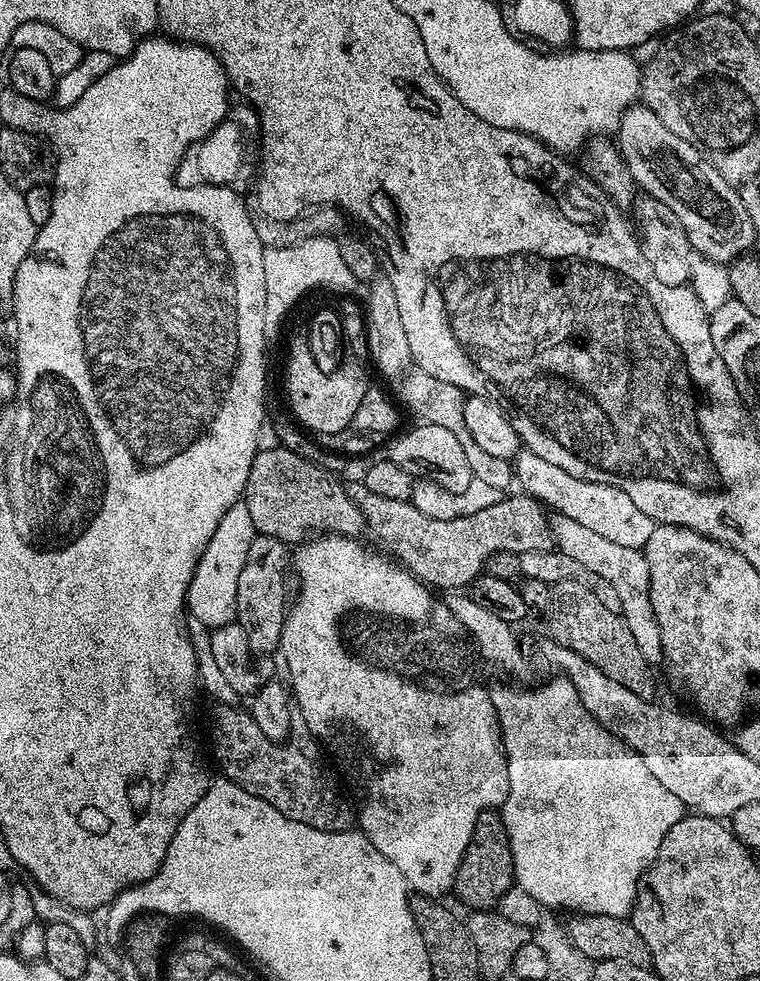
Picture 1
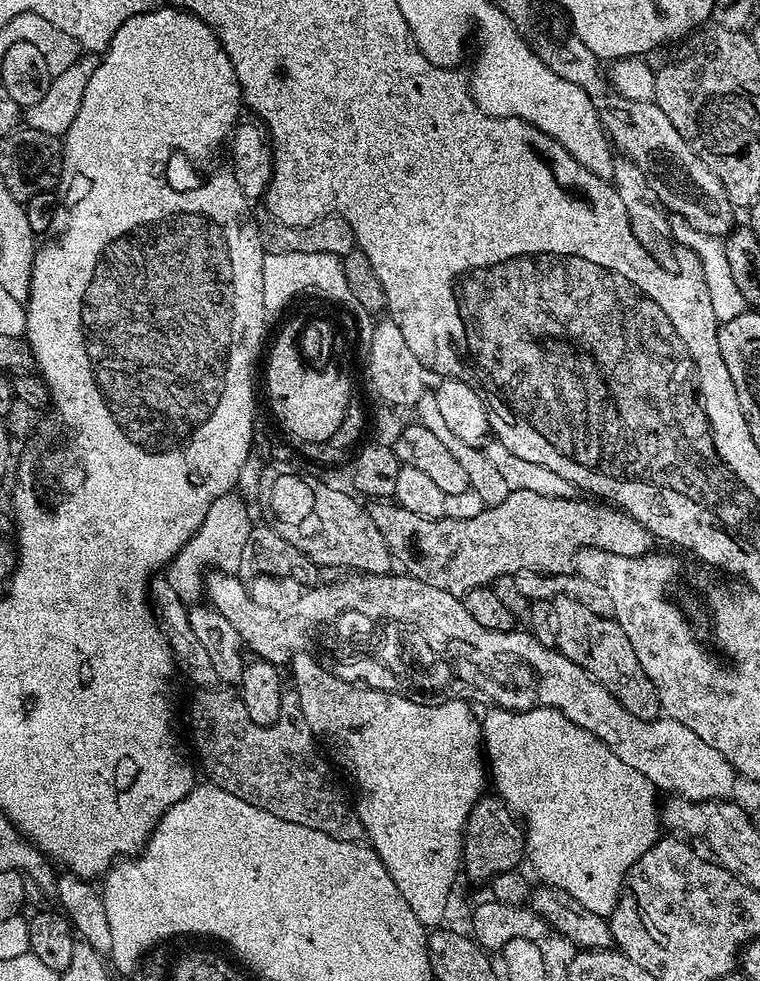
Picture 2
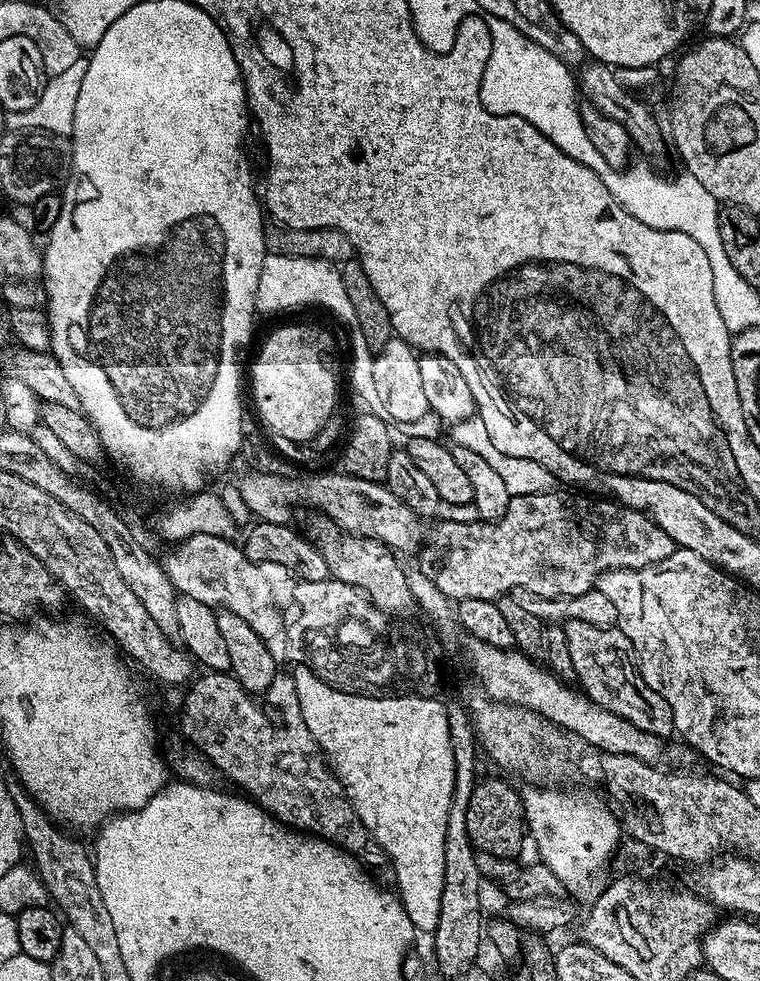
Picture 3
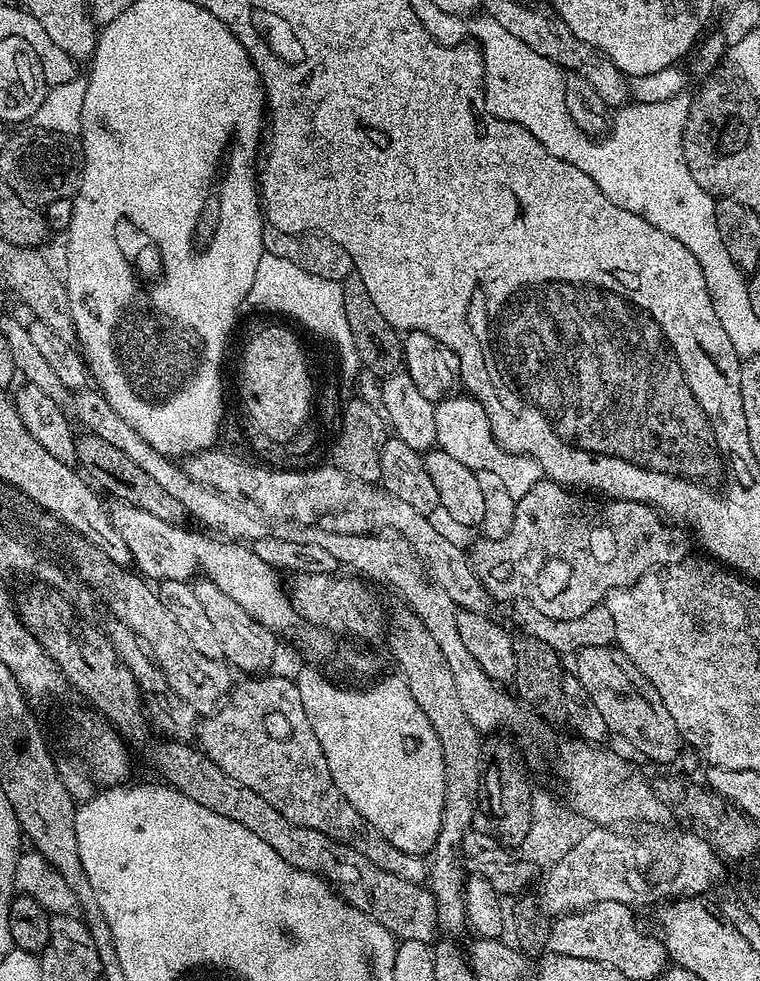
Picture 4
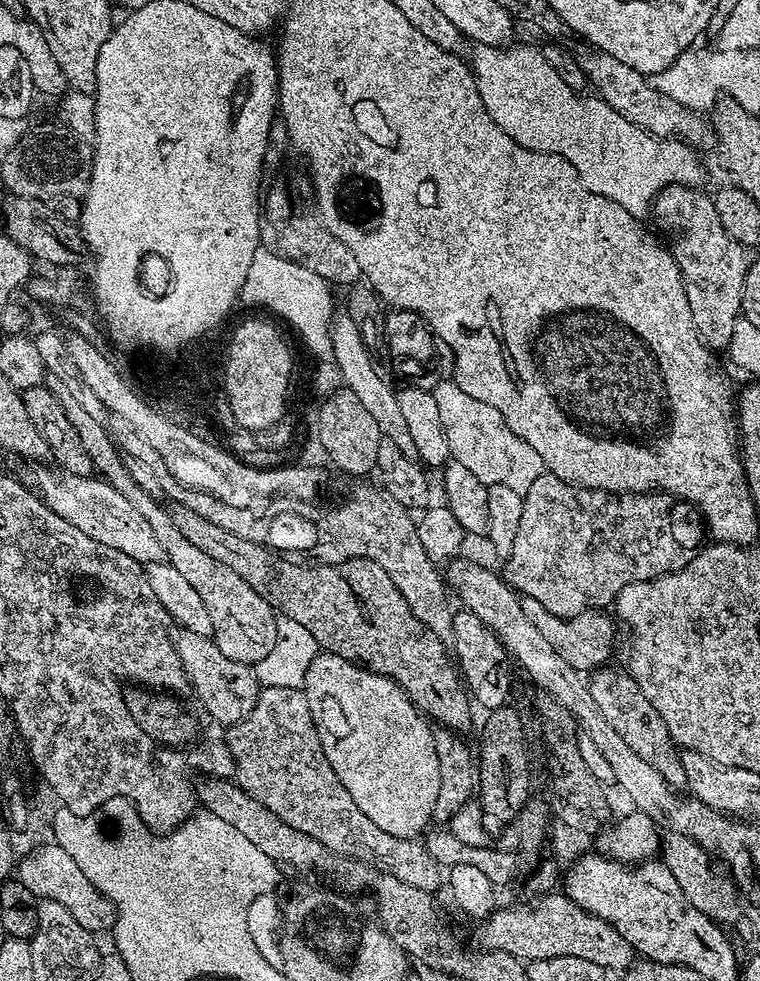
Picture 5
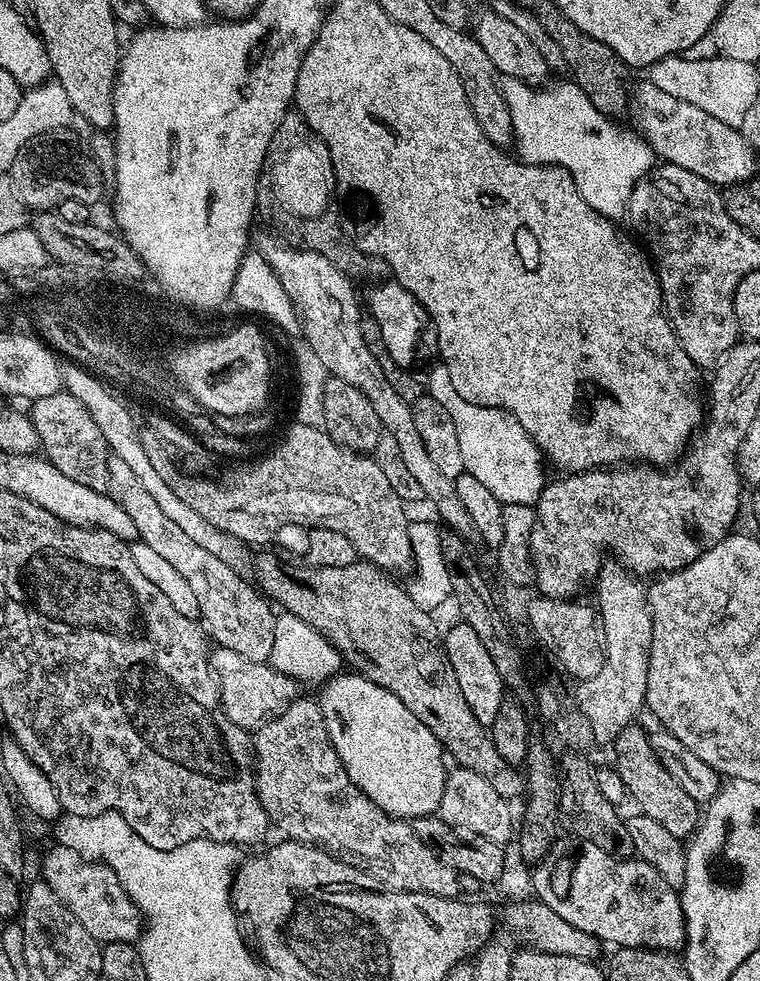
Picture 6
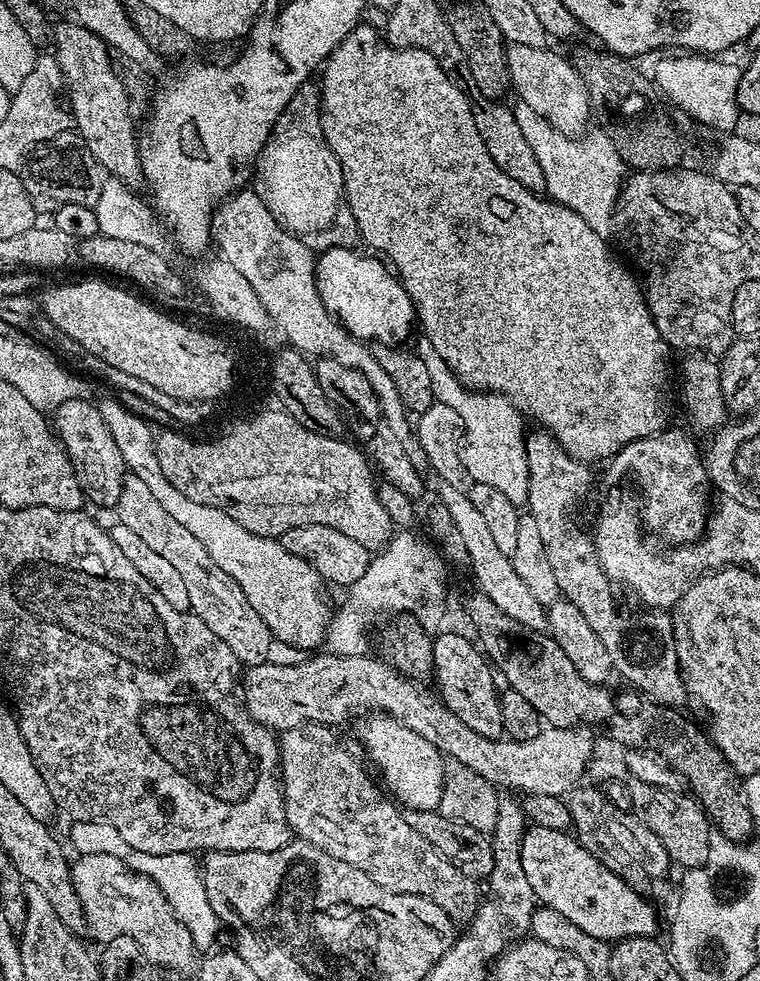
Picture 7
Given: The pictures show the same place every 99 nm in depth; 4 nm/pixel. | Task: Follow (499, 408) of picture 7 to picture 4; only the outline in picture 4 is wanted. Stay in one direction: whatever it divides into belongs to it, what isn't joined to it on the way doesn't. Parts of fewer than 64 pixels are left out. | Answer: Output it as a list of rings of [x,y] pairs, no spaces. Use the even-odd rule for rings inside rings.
[[[453,394],[436,404],[434,414],[434,430],[436,431],[436,442],[446,454],[458,458],[462,466],[470,469],[494,470],[498,478],[510,490],[510,498],[520,500],[538,481],[545,479],[542,466],[534,462],[529,456],[519,456],[516,452],[508,452],[494,438],[490,430],[490,422],[484,407],[471,395]]]

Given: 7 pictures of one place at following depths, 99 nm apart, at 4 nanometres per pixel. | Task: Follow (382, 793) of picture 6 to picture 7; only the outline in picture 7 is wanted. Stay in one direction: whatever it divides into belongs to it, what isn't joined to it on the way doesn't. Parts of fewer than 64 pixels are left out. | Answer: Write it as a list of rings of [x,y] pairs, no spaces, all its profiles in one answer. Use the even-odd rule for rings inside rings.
[[[373,711],[364,718],[360,724],[360,740],[364,743],[369,758],[376,763],[381,776],[379,779],[390,793],[391,799],[404,808],[437,811],[439,802],[442,801],[443,772],[446,763],[440,751],[430,746],[430,742],[426,742],[422,734],[414,734],[410,726],[398,722],[393,716]]]

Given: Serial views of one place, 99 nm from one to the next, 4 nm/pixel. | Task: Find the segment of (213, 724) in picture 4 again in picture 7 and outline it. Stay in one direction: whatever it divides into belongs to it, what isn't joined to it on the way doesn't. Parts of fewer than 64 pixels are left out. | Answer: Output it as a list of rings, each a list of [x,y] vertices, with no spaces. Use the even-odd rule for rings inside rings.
[[[303,724],[279,737],[278,775],[280,786],[284,790],[286,818],[293,833],[315,848],[321,848],[326,854],[342,862],[350,862],[350,866],[362,870],[362,874],[378,882],[378,886],[388,892],[429,896],[431,900],[438,902],[438,906],[442,906],[442,910],[446,910],[453,922],[471,920],[478,907],[477,901],[472,901],[474,881],[462,874],[462,870],[451,864],[430,842],[426,842],[426,838],[422,838],[418,830],[406,826],[403,811],[385,795],[375,779],[372,781],[360,769],[359,762],[336,741],[332,732],[335,731],[327,724]]]

